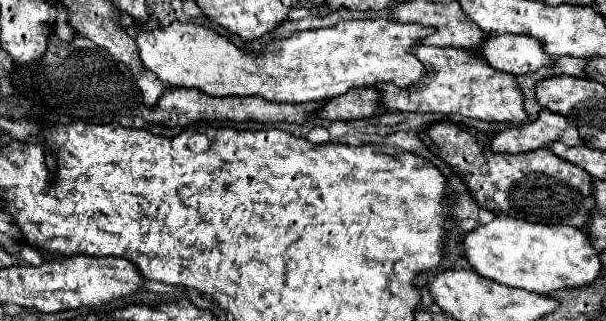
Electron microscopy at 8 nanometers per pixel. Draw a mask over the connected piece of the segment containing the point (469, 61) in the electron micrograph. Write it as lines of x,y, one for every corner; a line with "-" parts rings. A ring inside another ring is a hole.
416,45
412,47
412,53
420,59
426,73
414,87
396,87
396,85
374,85
380,93
380,103
388,111
414,111
414,113
460,113
464,117
482,119
482,121
496,121
496,123
522,123
526,119
524,111
524,97
522,91
516,85
514,75
494,71
482,57
466,51
466,49
454,49
454,47
426,47

